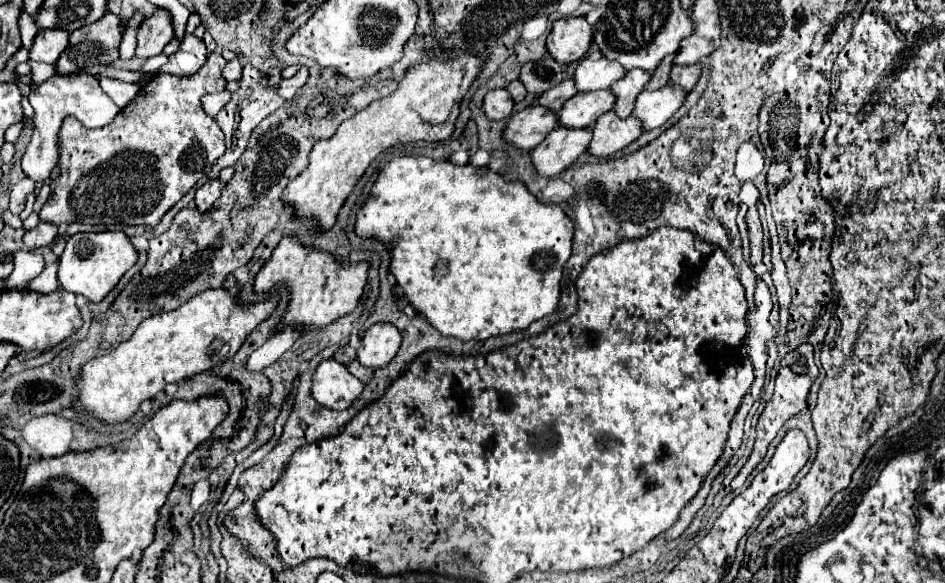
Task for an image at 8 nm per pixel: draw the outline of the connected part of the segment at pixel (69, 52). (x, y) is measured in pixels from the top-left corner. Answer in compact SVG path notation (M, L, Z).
M114 13L104 15L100 21L76 29L70 33L70 45L56 63L58 75L70 73L72 69L86 69L92 65L112 65L120 59L120 41L124 25Z

